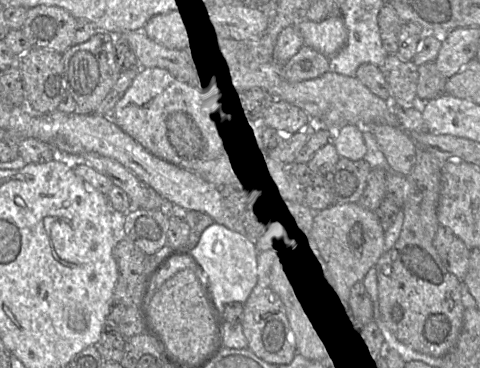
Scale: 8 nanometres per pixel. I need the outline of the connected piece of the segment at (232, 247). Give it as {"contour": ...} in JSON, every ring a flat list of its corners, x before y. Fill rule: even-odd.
{"contour":[[214,222,204,229,192,250,193,261,202,271,216,308,222,310,230,302,245,303,257,285,257,252,244,233,232,231]]}

